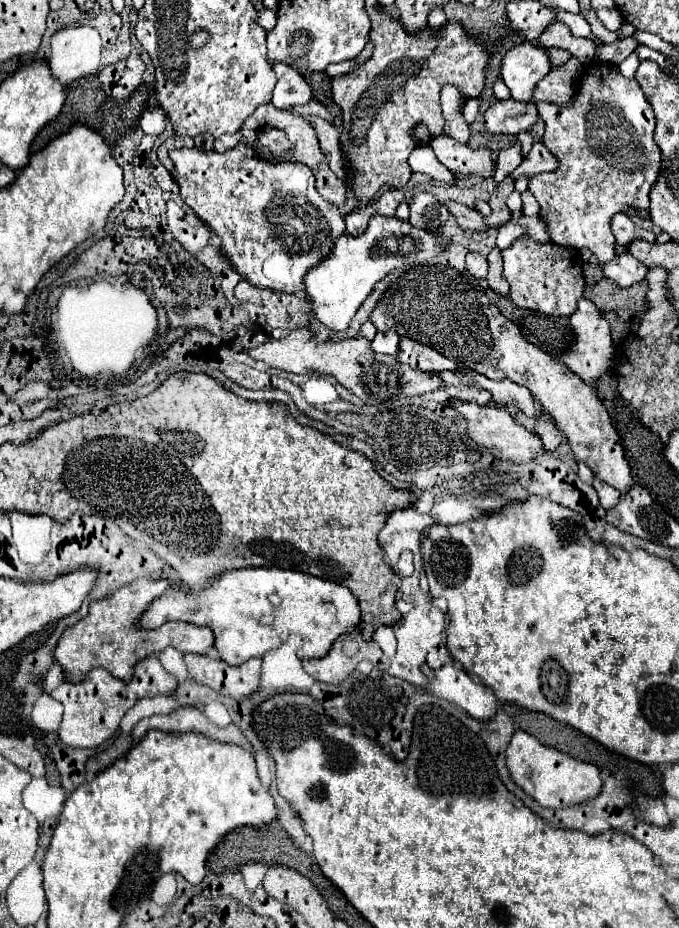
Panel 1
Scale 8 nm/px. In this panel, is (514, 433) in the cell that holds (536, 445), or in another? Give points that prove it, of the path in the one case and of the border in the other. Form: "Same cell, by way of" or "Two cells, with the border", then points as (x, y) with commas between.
Same cell, by way of (525, 442)

